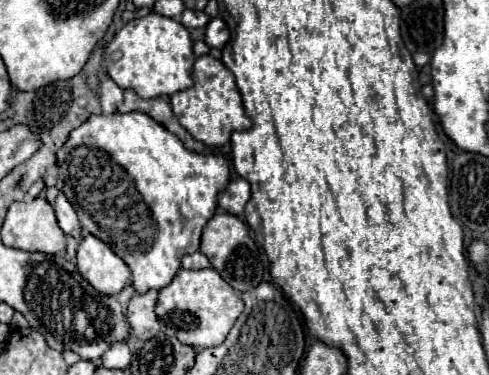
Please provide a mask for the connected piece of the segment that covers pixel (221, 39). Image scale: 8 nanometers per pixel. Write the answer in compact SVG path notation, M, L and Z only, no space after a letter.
M212 18L206 26L206 38L204 42L210 46L210 48L224 48L224 44L228 42L230 38L230 30L226 26L226 22L222 18Z

